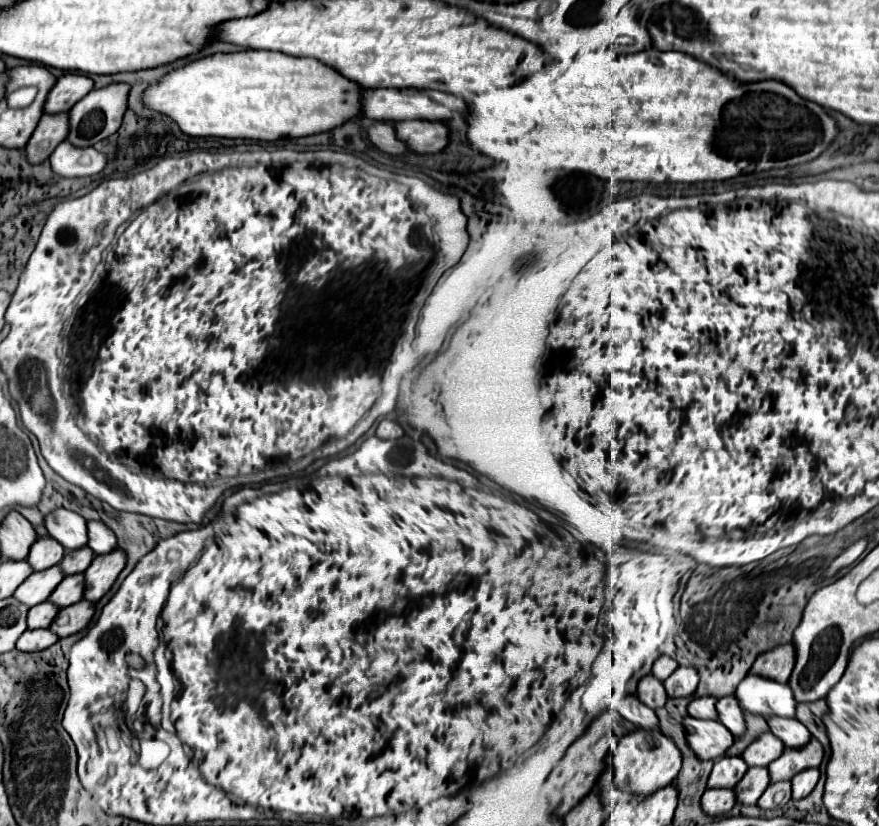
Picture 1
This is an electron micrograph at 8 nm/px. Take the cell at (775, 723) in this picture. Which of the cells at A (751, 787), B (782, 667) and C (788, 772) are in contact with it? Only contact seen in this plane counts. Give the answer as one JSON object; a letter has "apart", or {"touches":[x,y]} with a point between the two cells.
{"A":"apart","B":"apart","C":{"touches":[799,747]}}

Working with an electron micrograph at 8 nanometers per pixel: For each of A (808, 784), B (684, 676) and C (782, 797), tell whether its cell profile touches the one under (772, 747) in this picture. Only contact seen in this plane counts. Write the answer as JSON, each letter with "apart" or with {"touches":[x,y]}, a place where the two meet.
{"A":"apart","B":"apart","C":"apart"}

